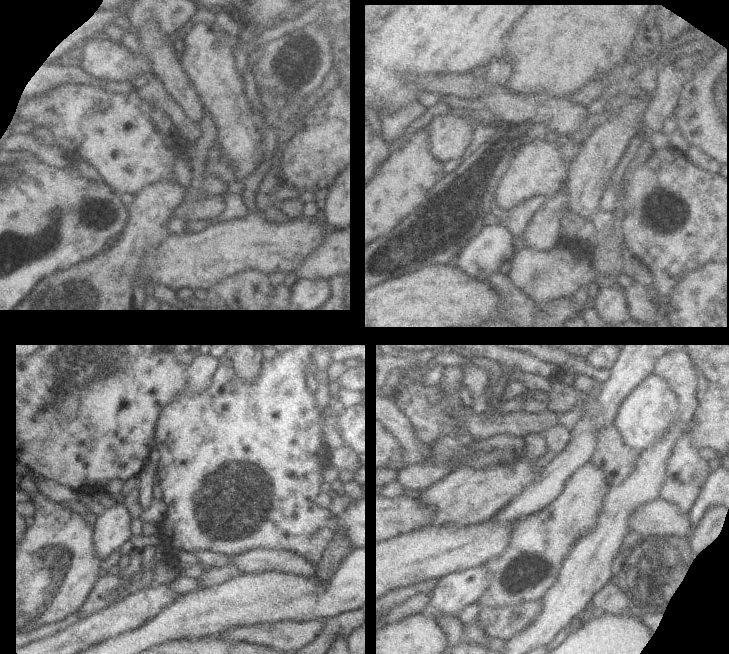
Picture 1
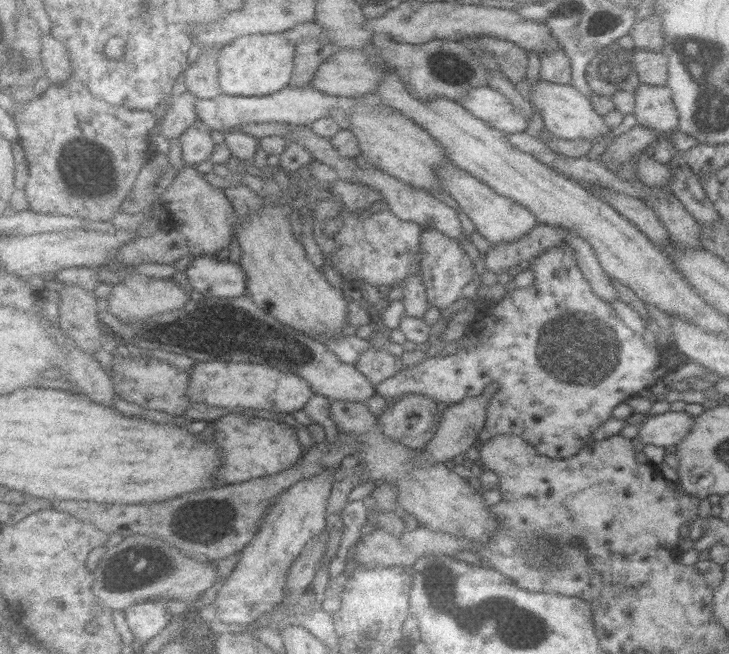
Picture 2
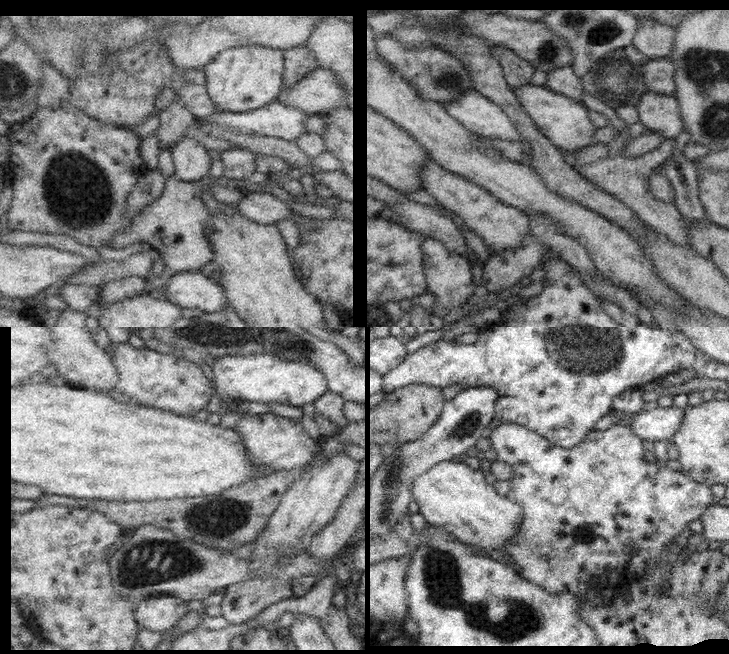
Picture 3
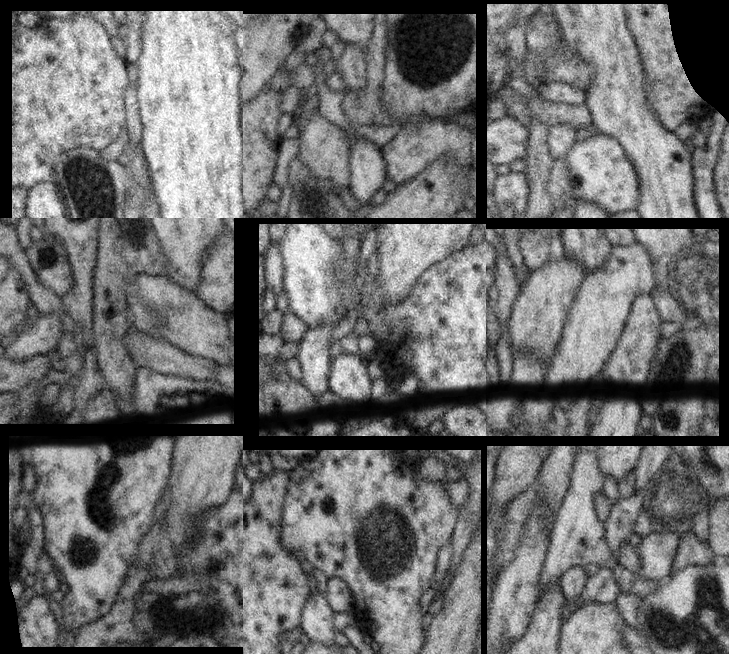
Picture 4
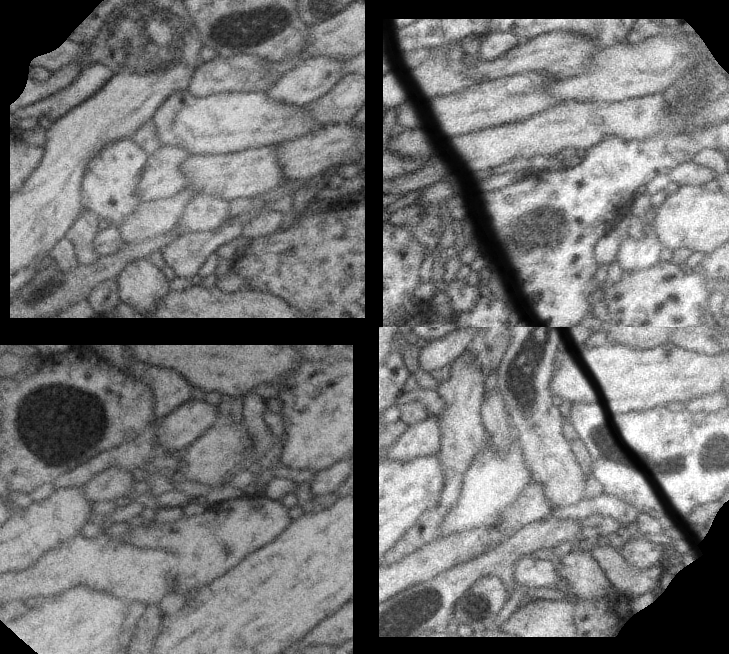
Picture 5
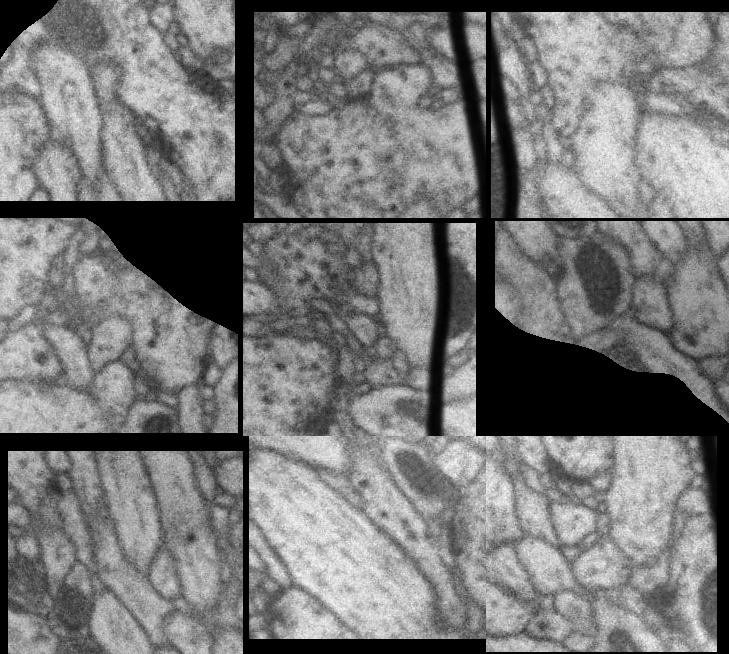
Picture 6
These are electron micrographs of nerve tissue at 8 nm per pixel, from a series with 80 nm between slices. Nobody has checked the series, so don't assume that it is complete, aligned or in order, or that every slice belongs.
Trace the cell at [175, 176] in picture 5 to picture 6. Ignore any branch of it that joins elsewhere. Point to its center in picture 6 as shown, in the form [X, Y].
[498, 565]

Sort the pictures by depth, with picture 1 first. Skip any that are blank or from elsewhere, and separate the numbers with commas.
1, 2, 3, 4, 5, 6

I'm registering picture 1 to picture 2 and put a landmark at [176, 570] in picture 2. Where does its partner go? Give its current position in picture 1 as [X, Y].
[272, 12]

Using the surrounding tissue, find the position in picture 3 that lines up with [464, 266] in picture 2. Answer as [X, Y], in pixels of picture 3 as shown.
[466, 276]

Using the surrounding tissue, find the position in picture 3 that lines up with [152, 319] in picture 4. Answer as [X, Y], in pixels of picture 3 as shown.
[313, 516]

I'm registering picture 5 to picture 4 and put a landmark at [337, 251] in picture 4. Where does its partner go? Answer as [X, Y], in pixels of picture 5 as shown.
[301, 423]

